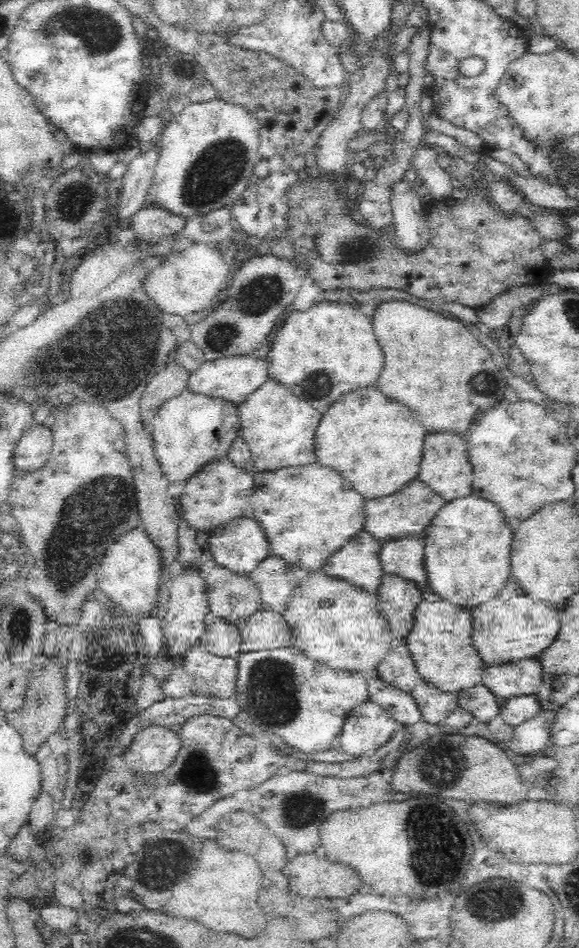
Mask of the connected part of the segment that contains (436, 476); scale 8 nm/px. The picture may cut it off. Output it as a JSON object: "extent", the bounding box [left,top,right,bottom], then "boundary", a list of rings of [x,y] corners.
{"extent":[420,432,472,500],"boundary":[[[436,432],[428,434],[424,440],[424,456],[420,462],[420,480],[428,484],[434,492],[446,500],[472,494],[472,466],[468,462],[468,452],[464,438],[456,432]]]}

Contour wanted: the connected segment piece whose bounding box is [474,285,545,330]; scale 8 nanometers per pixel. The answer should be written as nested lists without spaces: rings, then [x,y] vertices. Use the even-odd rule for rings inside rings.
[[[522,285],[520,289],[508,288],[506,292],[496,296],[492,303],[480,308],[474,307],[474,309],[477,309],[476,313],[478,313],[480,321],[486,324],[486,329],[504,328],[511,319],[514,308],[531,306],[544,294],[544,289],[539,286]]]

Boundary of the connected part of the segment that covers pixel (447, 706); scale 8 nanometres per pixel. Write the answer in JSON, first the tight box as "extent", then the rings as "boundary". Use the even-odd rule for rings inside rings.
{"extent":[412,682,459,724],"boundary":[[[420,682],[412,690],[424,721],[430,724],[442,723],[453,710],[459,707],[458,695],[455,692],[442,692],[439,688]]]}

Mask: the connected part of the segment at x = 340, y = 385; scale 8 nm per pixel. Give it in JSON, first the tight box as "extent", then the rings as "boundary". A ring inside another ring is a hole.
{"extent":[265,302,384,410],"boundary":[[[320,302],[306,312],[292,312],[286,317],[286,324],[277,332],[265,358],[269,378],[288,386],[298,398],[306,398],[318,410],[330,406],[346,392],[360,386],[374,386],[380,376],[384,356],[372,332],[370,318],[346,302]]]}

